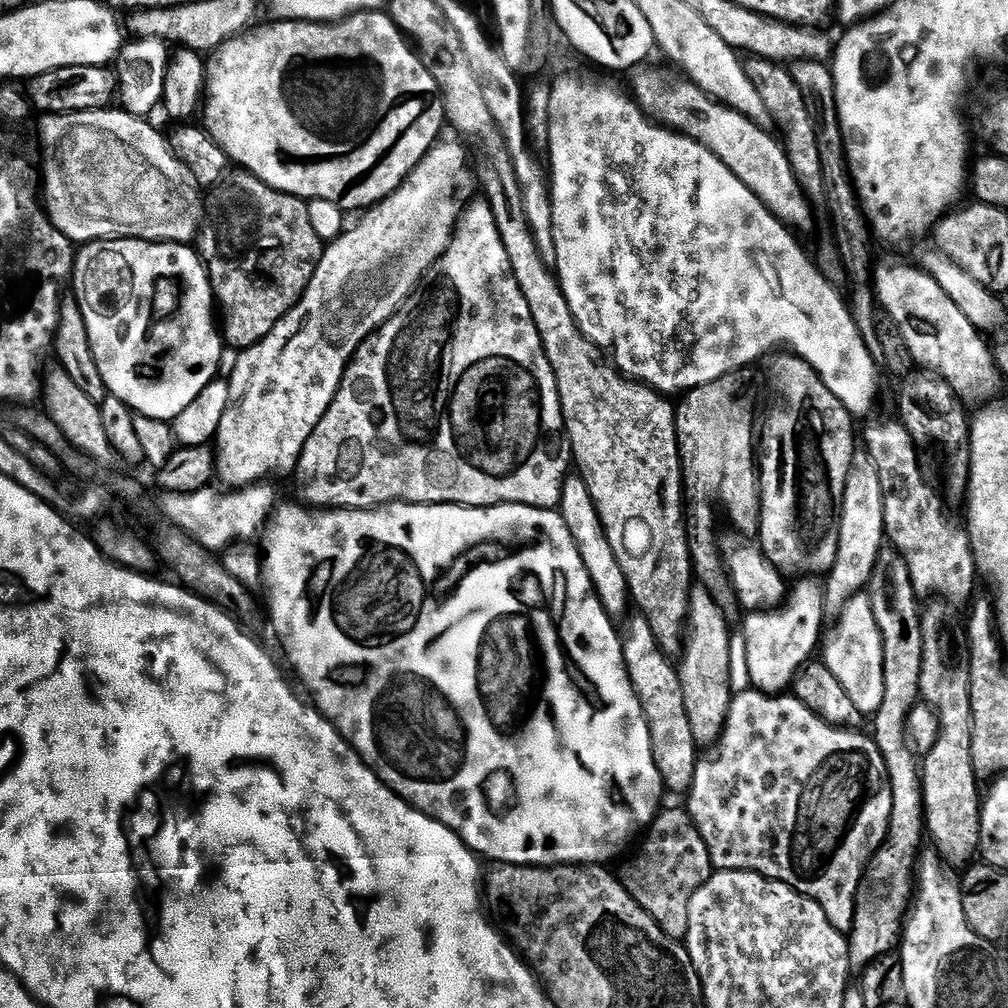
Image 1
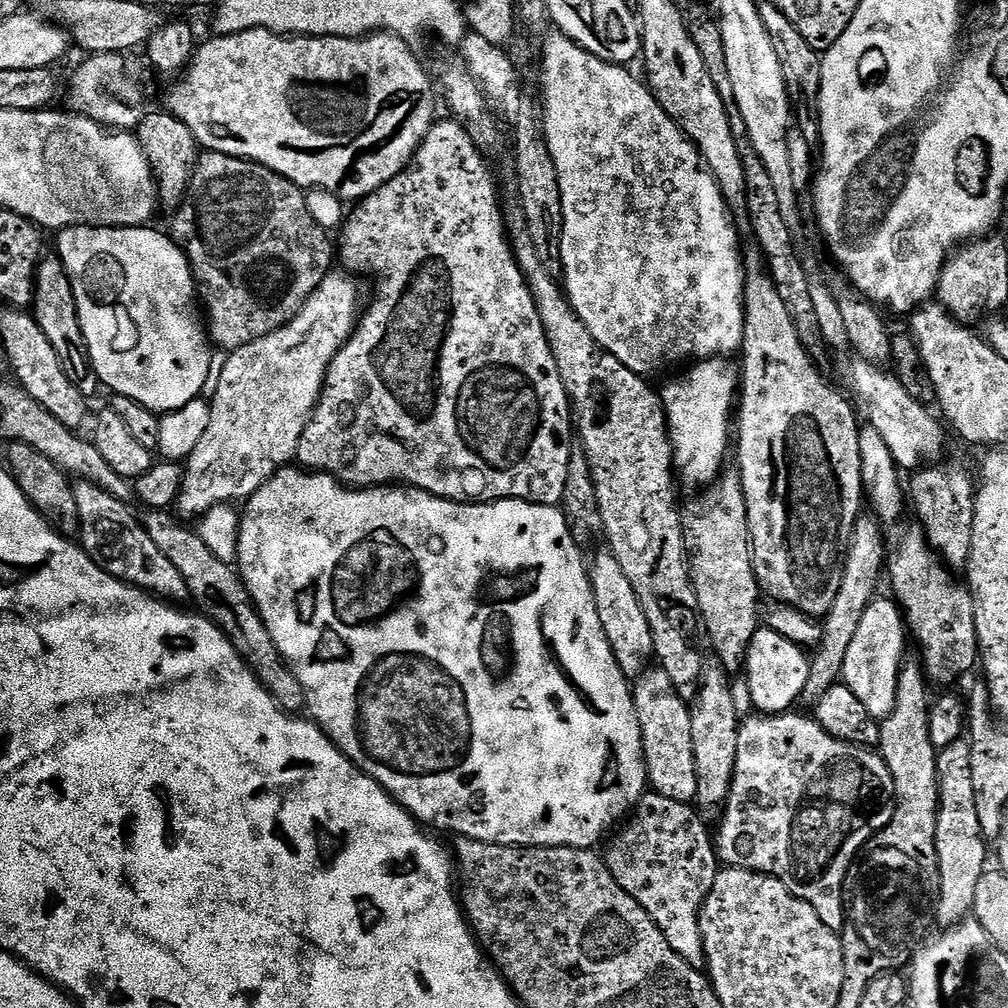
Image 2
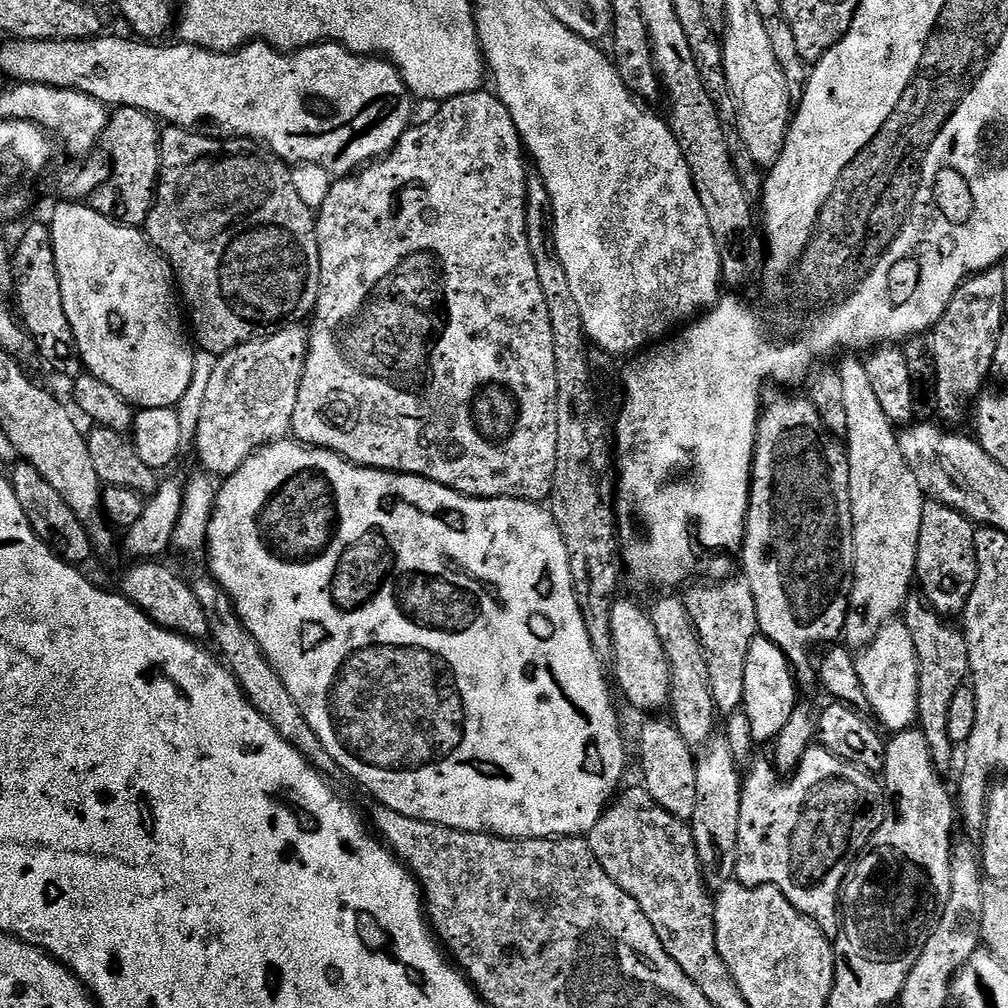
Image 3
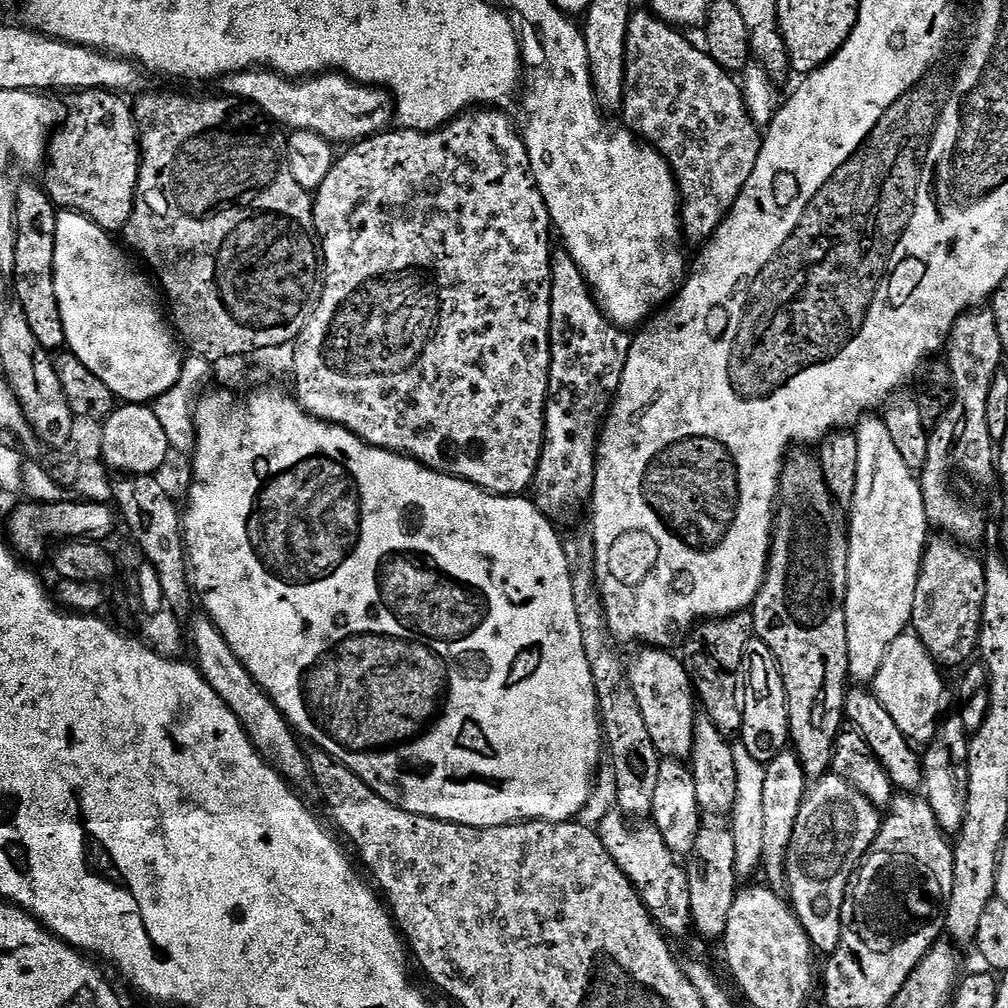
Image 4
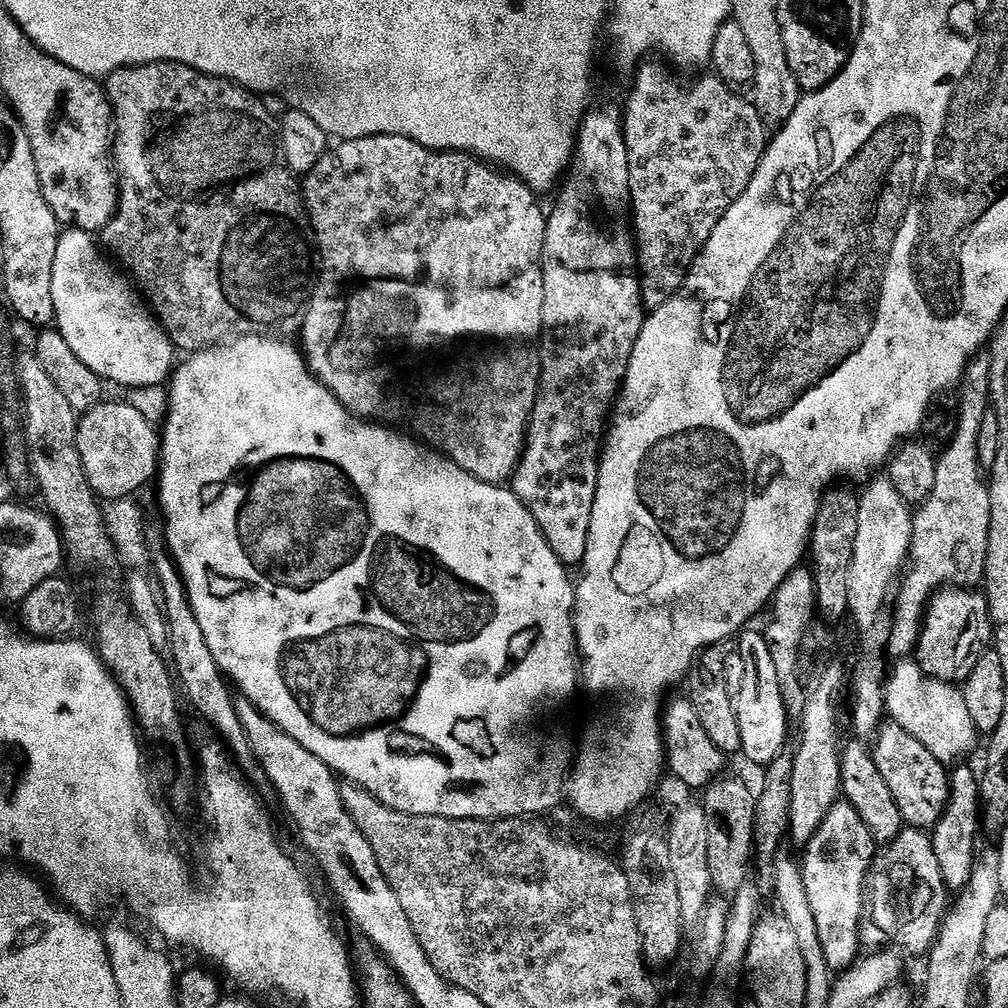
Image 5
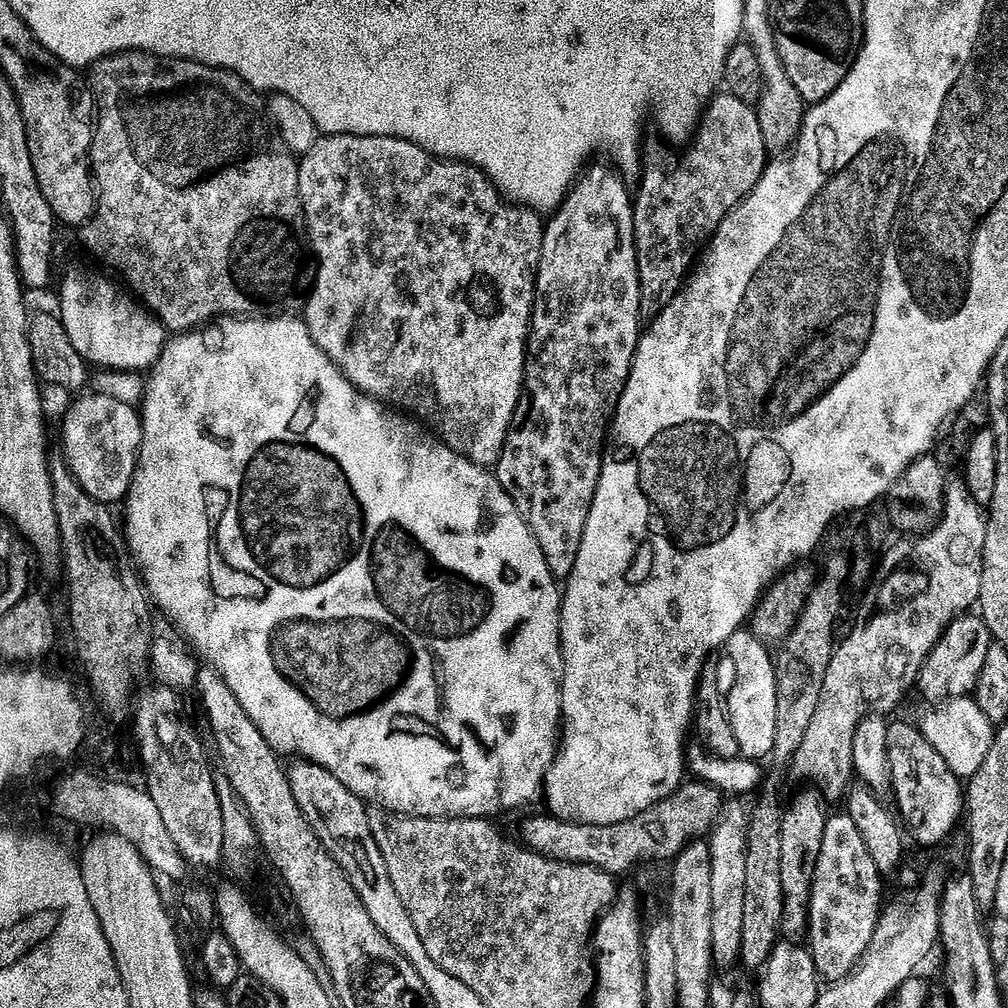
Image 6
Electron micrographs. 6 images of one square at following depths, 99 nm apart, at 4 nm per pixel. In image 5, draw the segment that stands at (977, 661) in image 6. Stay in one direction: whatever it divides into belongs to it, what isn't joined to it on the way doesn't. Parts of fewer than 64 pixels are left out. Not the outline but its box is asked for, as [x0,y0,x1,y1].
[914,586,994,684]

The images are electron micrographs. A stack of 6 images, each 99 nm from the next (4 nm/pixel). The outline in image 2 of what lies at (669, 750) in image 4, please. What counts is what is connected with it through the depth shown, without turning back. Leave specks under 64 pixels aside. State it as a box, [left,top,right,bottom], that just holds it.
[590,550,654,678]

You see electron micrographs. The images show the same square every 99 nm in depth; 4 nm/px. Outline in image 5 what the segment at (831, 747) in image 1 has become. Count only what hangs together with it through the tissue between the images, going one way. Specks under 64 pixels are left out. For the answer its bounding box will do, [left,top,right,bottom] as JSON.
[802,802,874,974]

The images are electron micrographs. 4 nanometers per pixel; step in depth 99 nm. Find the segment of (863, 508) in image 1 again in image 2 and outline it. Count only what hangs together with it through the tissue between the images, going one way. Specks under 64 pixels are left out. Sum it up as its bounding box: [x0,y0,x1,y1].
[799,516,886,708]

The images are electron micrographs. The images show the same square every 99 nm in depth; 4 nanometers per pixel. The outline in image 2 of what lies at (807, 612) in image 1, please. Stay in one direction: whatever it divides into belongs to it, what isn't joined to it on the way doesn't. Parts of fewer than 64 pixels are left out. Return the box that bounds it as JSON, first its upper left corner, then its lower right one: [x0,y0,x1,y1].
[746,626,810,714]

